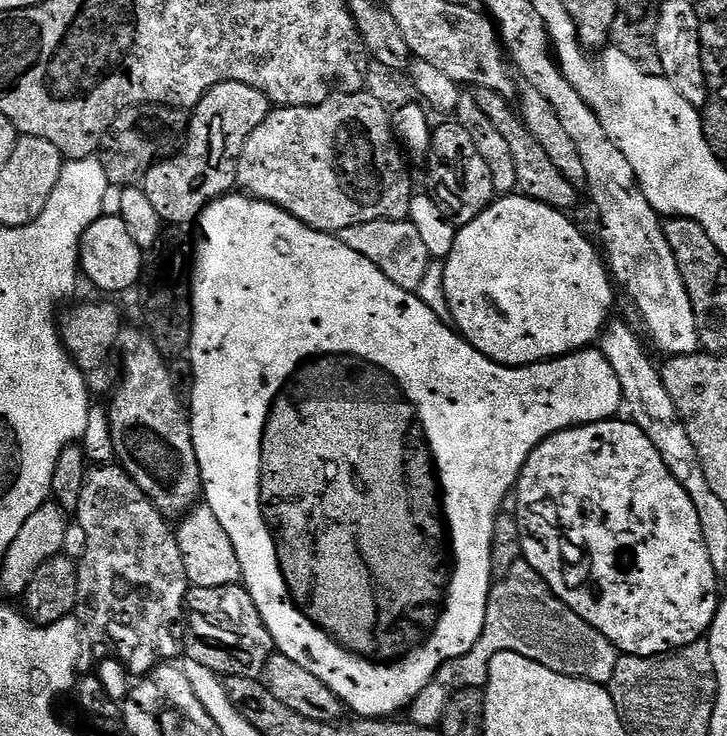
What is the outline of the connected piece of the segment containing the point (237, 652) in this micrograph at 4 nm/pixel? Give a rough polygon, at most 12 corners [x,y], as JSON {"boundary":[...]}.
{"boundary":[[189,587],[187,659],[257,679],[273,655],[247,588]]}

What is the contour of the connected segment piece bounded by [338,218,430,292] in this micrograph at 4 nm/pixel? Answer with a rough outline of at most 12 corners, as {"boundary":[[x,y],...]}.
{"boundary":[[375,220],[338,234],[394,286],[416,292],[430,257],[412,221]]}

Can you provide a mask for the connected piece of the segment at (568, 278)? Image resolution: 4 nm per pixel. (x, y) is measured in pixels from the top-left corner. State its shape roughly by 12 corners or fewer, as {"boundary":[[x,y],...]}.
{"boundary":[[501,195],[443,261],[506,368],[595,345],[614,284],[564,215]]}

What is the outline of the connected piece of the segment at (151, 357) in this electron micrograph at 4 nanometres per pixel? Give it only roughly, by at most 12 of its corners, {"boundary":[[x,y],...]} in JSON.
{"boundary":[[125,335],[114,460],[166,518],[201,499],[166,357]]}

